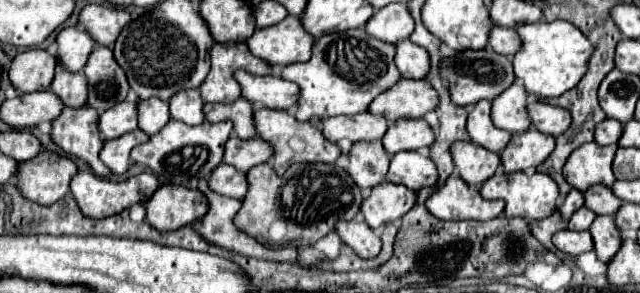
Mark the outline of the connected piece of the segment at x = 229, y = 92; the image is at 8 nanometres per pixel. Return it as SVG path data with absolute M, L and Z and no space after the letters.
M215 42L211 48L211 70L199 86L205 102L231 102L241 96L241 88L233 78L237 68L251 74L271 74L271 68L261 58L255 58L243 42Z

